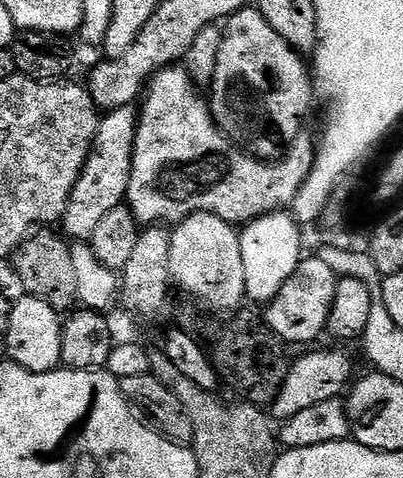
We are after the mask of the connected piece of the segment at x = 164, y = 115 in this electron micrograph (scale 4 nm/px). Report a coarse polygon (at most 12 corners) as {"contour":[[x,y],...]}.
{"contour":[[179,64],[137,110],[125,205],[140,227],[286,211],[316,139],[274,162],[215,127]]}

